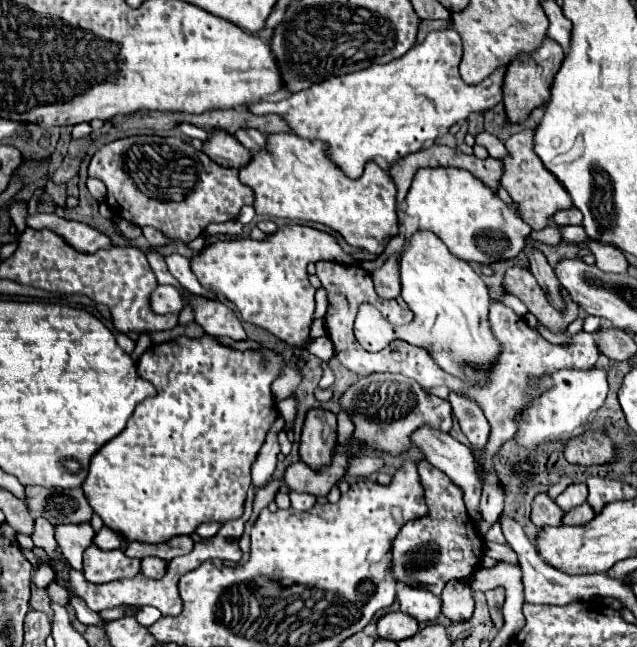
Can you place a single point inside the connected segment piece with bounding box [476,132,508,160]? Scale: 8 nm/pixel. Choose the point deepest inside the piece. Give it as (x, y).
(497, 150)

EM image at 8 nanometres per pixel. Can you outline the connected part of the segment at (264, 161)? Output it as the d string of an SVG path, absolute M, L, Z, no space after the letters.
M266 134L266 148L260 148L252 154L250 162L240 168L240 180L248 184L254 194L254 210L260 216L288 218L302 222L318 222L342 234L350 246L364 248L374 256L380 256L388 240L398 234L398 216L396 216L396 184L388 172L378 164L368 164L364 174L358 180L348 180L340 170L324 156L324 144L308 142L296 134Z

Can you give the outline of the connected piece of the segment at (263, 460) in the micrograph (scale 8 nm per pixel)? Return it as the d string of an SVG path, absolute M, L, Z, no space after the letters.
M280 416L280 420L276 420L276 424L272 426L272 432L268 432L268 440L264 442L262 450L258 452L258 458L252 466L252 480L254 480L254 488L262 488L272 480L272 472L276 468L276 456L280 452L276 434L284 428L284 418Z

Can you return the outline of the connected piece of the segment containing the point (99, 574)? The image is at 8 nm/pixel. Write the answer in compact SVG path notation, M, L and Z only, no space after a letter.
M90 544L84 550L84 576L88 582L104 584L110 580L132 578L140 572L140 560L128 558L122 548L102 550Z

